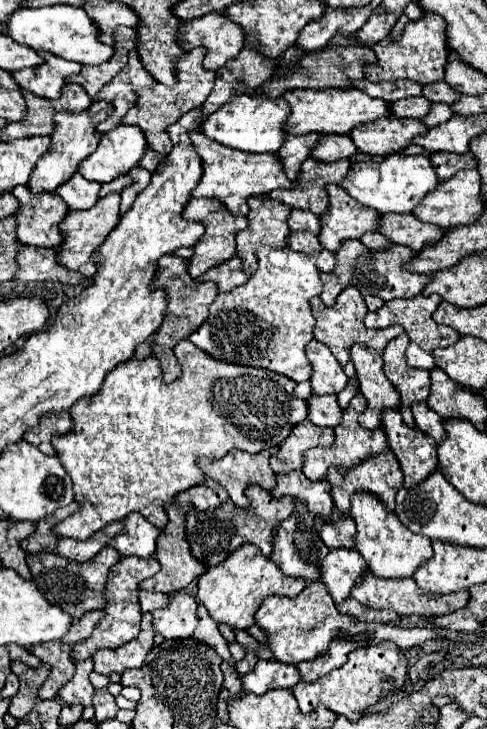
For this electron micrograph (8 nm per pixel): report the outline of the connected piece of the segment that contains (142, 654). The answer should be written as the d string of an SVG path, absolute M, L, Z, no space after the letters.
M144 613L142 615L142 631L140 635L118 647L118 649L100 649L94 653L94 671L102 675L112 675L112 673L124 673L126 669L134 669L144 665L148 653L152 651L154 645L154 629L152 629L152 615Z

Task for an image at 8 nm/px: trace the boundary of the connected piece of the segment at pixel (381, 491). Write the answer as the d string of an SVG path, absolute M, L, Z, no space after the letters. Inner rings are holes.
M390 451L366 459L362 465L350 469L346 475L340 475L340 473L336 471L336 467L332 467L332 469L328 471L328 477L326 477L326 479L328 479L328 483L332 485L332 493L330 493L330 495L332 495L332 501L334 501L334 505L340 509L340 513L344 513L344 515L350 511L350 495L354 495L354 493L358 493L358 491L376 495L390 511L394 511L394 509L396 509L394 497L396 497L398 489L402 489L402 485L404 485L402 469L400 469L396 457L394 457Z

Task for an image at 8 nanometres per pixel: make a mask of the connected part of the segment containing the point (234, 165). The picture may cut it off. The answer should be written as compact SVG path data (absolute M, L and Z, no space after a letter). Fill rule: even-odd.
M194 131L190 133L190 139L194 143L194 149L202 157L204 175L198 183L198 187L192 191L192 197L216 197L220 199L232 215L246 215L248 213L248 199L270 193L274 189L296 189L298 181L290 181L284 173L282 161L278 153L244 153L238 149L228 149L226 145L216 145L214 141L208 141L202 133Z

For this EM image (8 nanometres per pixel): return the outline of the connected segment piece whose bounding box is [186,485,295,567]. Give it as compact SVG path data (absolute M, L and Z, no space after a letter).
M250 485L246 489L248 499L252 501L250 509L240 509L232 501L226 501L222 507L216 511L190 511L186 519L186 529L188 529L188 543L192 547L192 555L202 561L208 567L214 567L222 563L234 549L240 545L252 543L262 549L266 557L272 553L274 545L274 531L280 527L280 521L288 519L290 513L294 513L295 505L291 497L274 499L270 493L258 485Z

